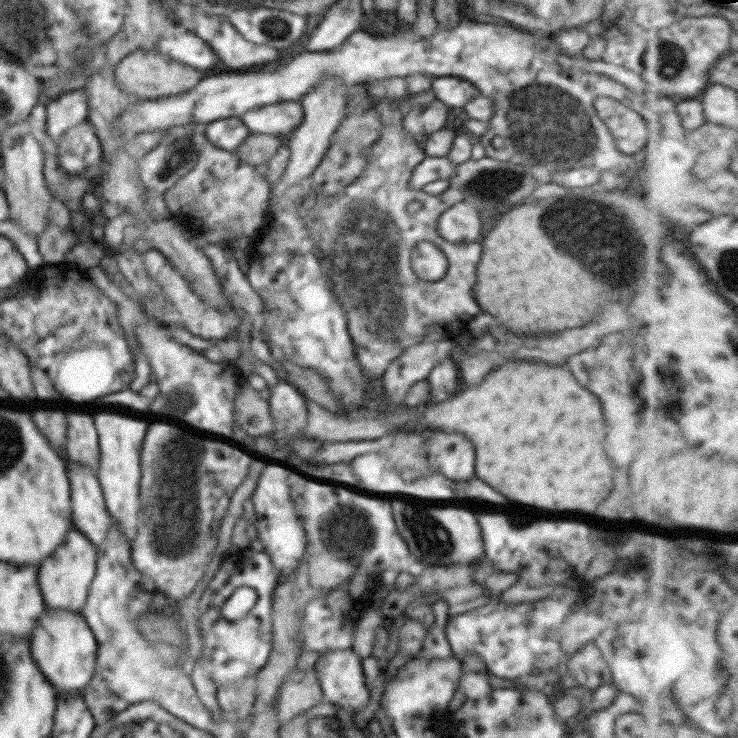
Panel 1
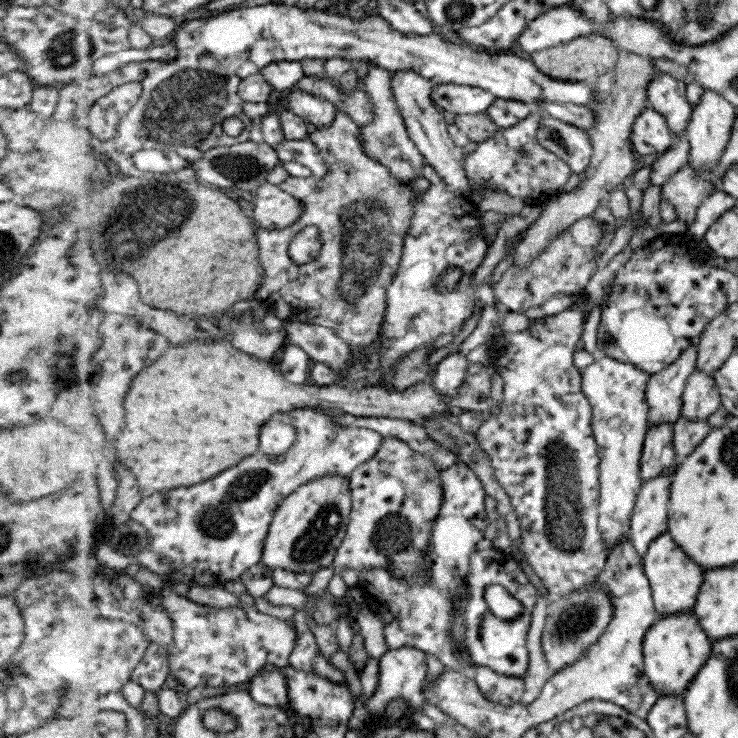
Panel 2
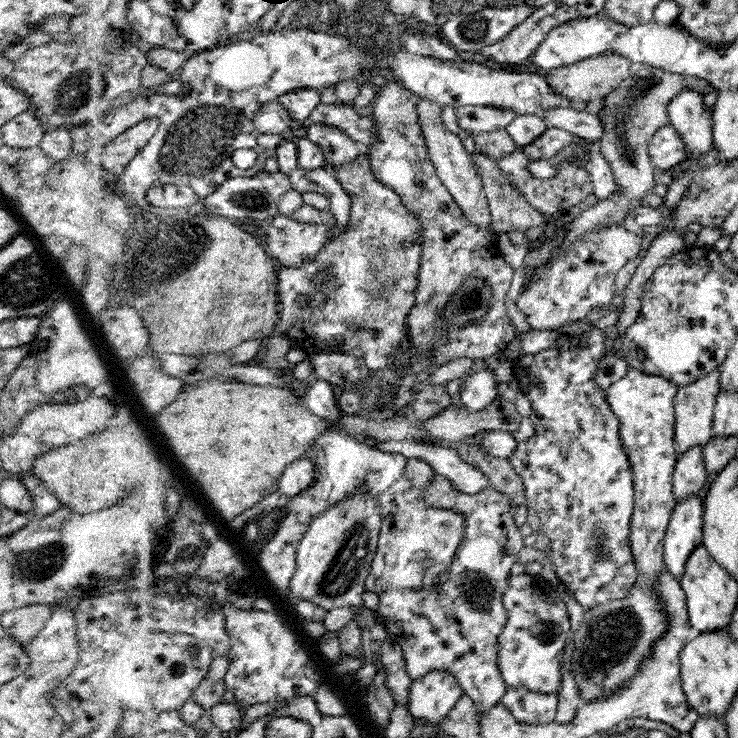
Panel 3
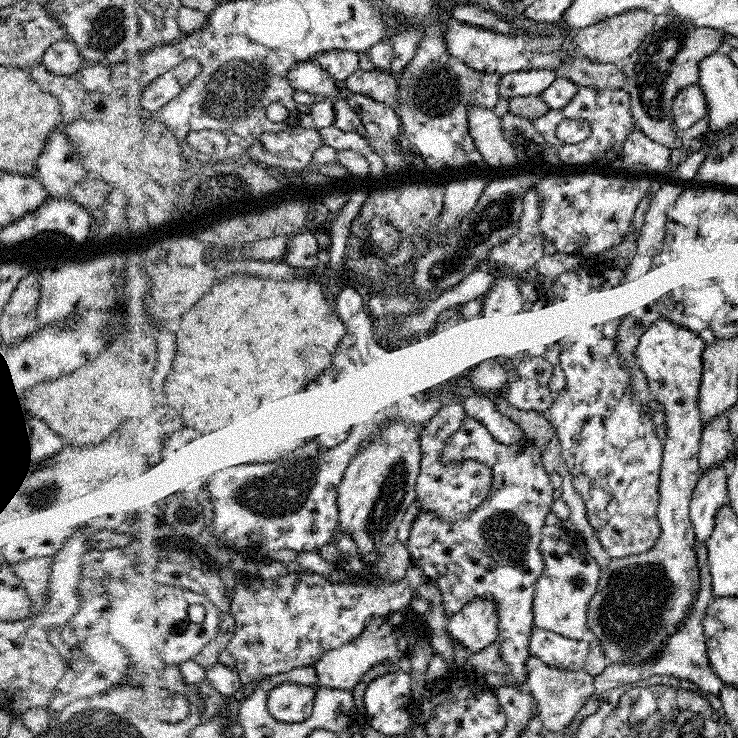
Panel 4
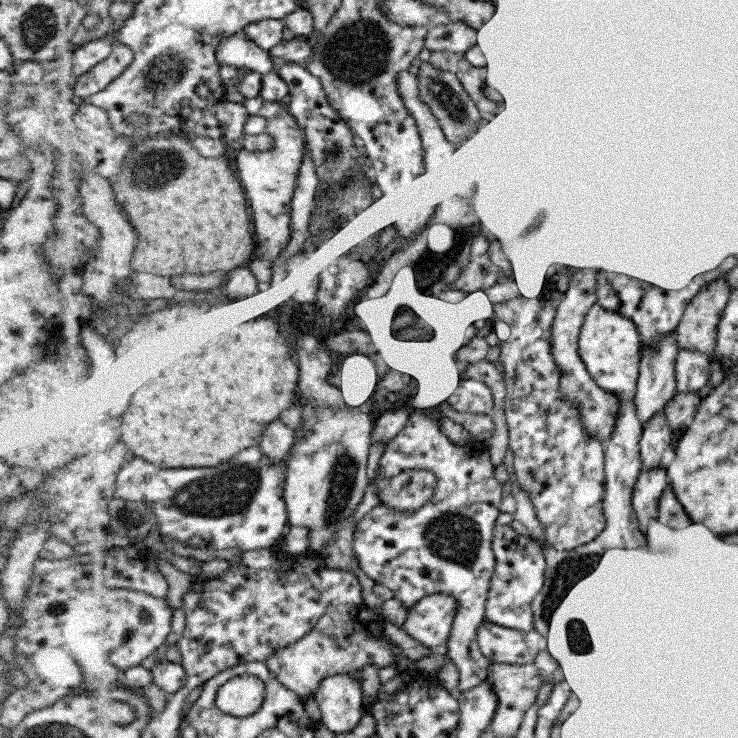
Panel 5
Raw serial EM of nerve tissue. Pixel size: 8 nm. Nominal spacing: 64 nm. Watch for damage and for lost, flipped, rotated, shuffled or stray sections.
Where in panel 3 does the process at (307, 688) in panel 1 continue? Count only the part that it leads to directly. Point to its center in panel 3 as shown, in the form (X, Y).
(657, 692)

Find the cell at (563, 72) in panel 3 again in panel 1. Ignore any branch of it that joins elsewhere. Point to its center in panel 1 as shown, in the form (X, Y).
(145, 74)

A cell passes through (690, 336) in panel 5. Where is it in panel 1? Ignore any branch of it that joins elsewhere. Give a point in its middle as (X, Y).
(11, 370)

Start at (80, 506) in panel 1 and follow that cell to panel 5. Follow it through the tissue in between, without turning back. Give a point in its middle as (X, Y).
(650, 488)

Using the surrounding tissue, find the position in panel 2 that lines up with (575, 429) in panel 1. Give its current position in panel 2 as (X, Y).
(159, 404)

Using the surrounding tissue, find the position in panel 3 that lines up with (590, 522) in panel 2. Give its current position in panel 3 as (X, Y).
(625, 537)

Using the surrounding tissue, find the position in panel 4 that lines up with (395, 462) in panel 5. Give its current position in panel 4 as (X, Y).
(447, 457)

